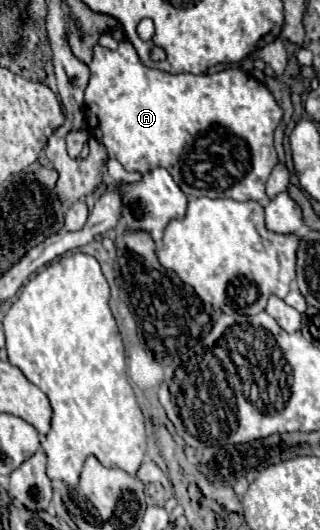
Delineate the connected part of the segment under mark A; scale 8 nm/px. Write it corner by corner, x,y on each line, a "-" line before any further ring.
122,41
116,51
110,51
110,49
104,49
104,47
96,45
94,59
92,59
92,63
88,67
90,67
90,81
88,81
88,87
84,91
84,109
86,109
88,127
90,127
92,133
94,133
94,129
98,129
100,141
108,149
108,157
118,159
126,171
130,171
130,173
132,171
146,173
148,169
164,167
164,169
168,169
172,173
174,181
182,187
182,191
188,197
212,197
212,199
232,197
236,201
250,201
252,199
252,201
258,201
258,203
268,201
268,197
266,197
266,181
268,181
270,171
278,163
276,149
274,149
274,157
272,157
272,147
274,147
272,135
274,135
274,129
278,127
278,123
282,121
282,109
274,101
274,97
266,89
266,85
262,85
260,81
256,81
252,75
242,71
242,69
224,69
224,71
218,71
218,73
212,73
212,75
208,75
208,73
204,73
204,75
190,75
190,73
172,75
172,73
166,73
166,71
160,71
160,69
150,69
150,67
144,67
140,63
140,59
136,55
136,49
132,47
130,41

